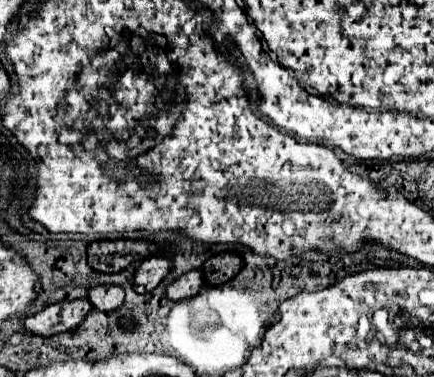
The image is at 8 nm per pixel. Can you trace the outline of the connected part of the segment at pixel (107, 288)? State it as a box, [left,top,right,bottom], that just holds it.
[87,285,125,311]

